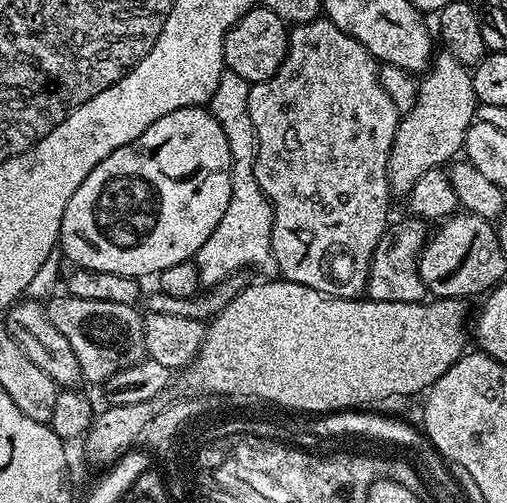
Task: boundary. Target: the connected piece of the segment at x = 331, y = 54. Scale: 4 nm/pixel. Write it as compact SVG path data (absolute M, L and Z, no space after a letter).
M317 18L305 24L295 25L288 34L288 53L269 80L251 85L248 90L248 109L250 122L256 135L256 159L252 169L256 175L258 186L266 194L272 204L272 258L274 268L279 275L290 282L298 282L302 286L310 286L337 300L357 299L367 289L368 271L374 250L382 238L382 234L390 227L388 220L388 155L394 146L394 134L402 119L394 102L390 102L390 94L380 85L380 69L376 57L370 55L366 46L358 42L350 34L346 34L334 22L327 18Z

